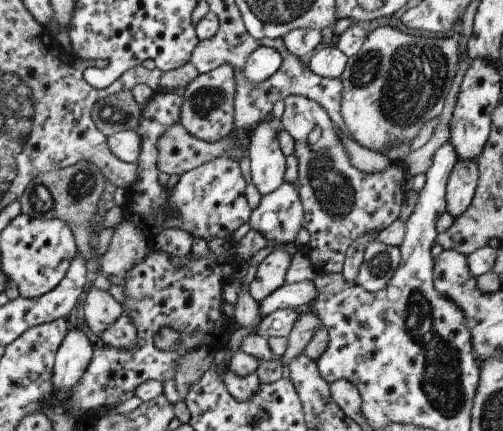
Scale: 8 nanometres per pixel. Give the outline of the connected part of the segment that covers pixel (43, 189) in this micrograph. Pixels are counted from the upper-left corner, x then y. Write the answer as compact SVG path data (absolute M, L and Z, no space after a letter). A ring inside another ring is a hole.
M77 161L71 166L53 169L37 174L18 197L20 213L32 218L61 220L72 231L76 251L85 259L92 257L92 249L88 244L89 223L97 209L97 201L105 187L103 174L87 161Z

